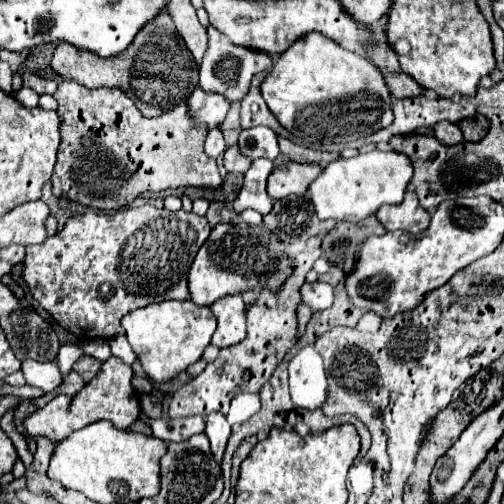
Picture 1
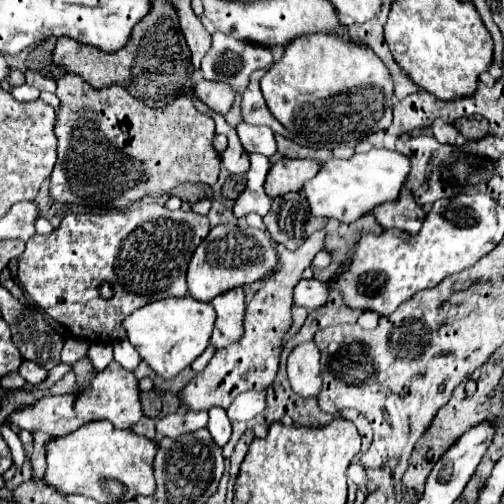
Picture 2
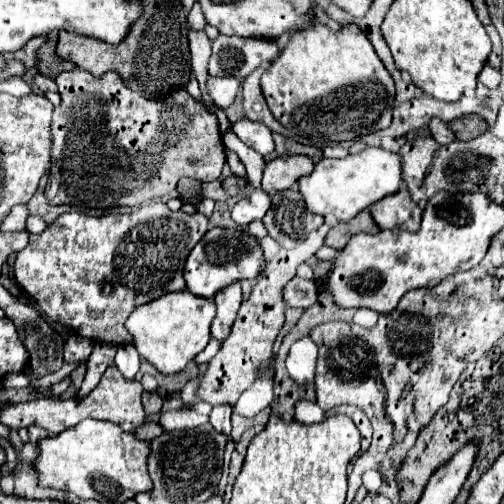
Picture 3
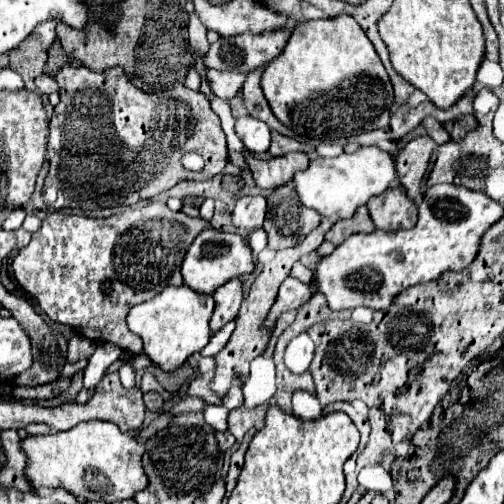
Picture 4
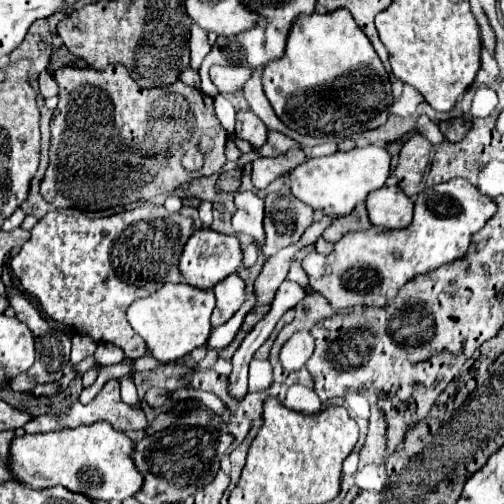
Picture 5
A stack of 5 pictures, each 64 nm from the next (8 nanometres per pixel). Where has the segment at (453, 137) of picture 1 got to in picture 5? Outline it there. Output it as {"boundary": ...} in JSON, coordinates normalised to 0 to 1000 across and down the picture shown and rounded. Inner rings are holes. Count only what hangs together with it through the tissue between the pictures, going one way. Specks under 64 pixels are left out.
{"boundary":[[[833,230],[833,234],[829,234],[829,242],[825,242],[825,258],[829,258],[841,274],[849,274],[857,286],[873,286],[873,282],[881,278],[877,262],[869,258],[865,246],[857,246],[857,242],[849,238],[849,230]]]}

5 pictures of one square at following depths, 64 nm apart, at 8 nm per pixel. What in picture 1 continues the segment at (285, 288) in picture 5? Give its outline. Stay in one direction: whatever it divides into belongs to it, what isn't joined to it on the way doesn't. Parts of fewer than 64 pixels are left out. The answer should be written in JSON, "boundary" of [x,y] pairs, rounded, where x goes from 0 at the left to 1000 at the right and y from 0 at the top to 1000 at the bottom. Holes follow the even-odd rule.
{"boundary":[[[607,560],[595,571],[595,587],[599,587],[599,599],[611,603],[619,615],[647,615],[659,607],[663,571],[643,560],[619,560],[619,563]]]}

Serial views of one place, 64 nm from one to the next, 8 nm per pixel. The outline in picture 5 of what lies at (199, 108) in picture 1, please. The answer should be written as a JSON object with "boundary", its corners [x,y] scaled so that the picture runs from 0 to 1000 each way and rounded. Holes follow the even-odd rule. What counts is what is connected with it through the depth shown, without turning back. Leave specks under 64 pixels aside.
{"boundary":[[[421,131],[417,135],[417,155],[429,167],[433,183],[476,179],[492,163],[492,151],[500,151],[500,135],[480,135],[480,131]]]}

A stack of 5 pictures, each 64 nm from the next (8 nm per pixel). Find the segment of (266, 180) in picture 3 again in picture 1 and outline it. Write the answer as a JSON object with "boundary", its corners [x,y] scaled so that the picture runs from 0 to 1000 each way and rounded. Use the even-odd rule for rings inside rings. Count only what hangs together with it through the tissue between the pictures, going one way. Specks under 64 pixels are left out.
{"boundary":[[[560,317],[532,349],[536,393],[563,393],[571,385],[603,385],[611,365],[639,341],[635,325],[595,325]]]}

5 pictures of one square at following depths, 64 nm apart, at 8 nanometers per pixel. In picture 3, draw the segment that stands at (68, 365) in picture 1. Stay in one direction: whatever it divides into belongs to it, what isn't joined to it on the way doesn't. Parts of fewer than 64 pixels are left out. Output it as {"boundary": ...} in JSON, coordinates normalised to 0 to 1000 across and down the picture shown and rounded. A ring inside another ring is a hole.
{"boundary":[[[139,667],[127,687],[127,714],[131,718],[171,718],[187,683],[163,667]]]}

